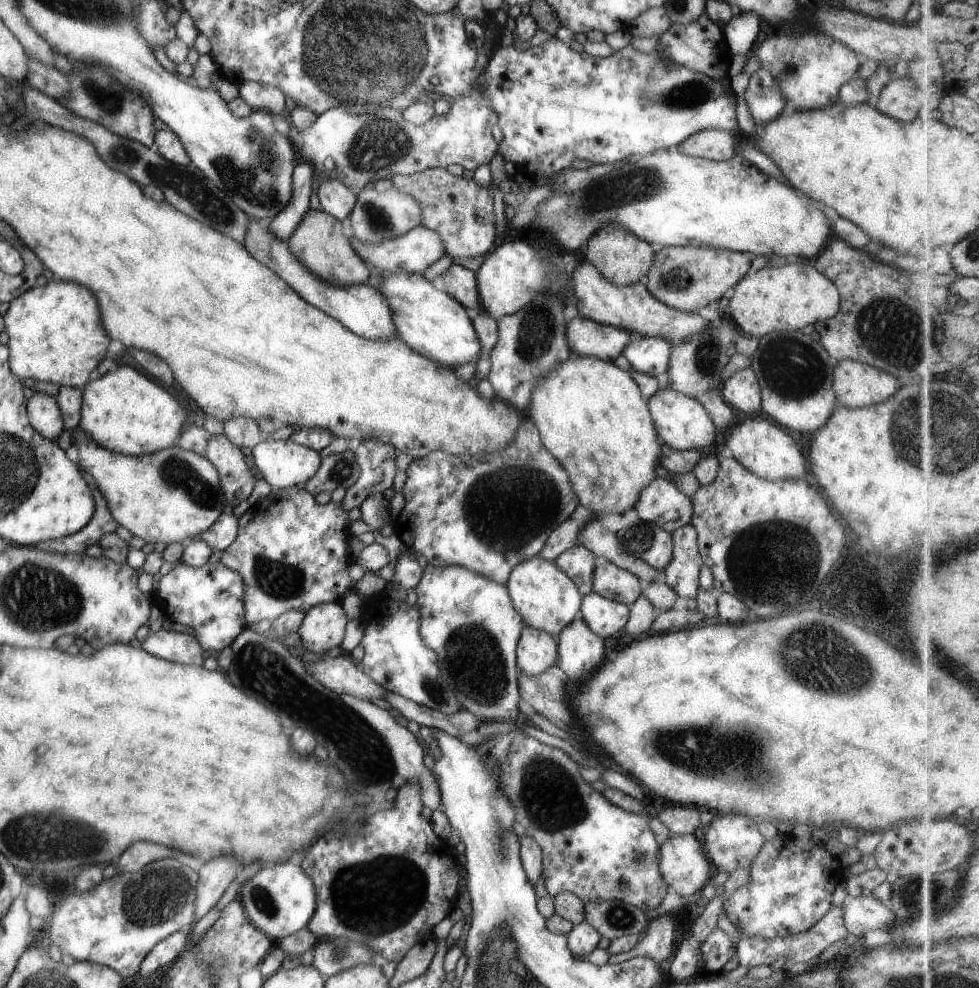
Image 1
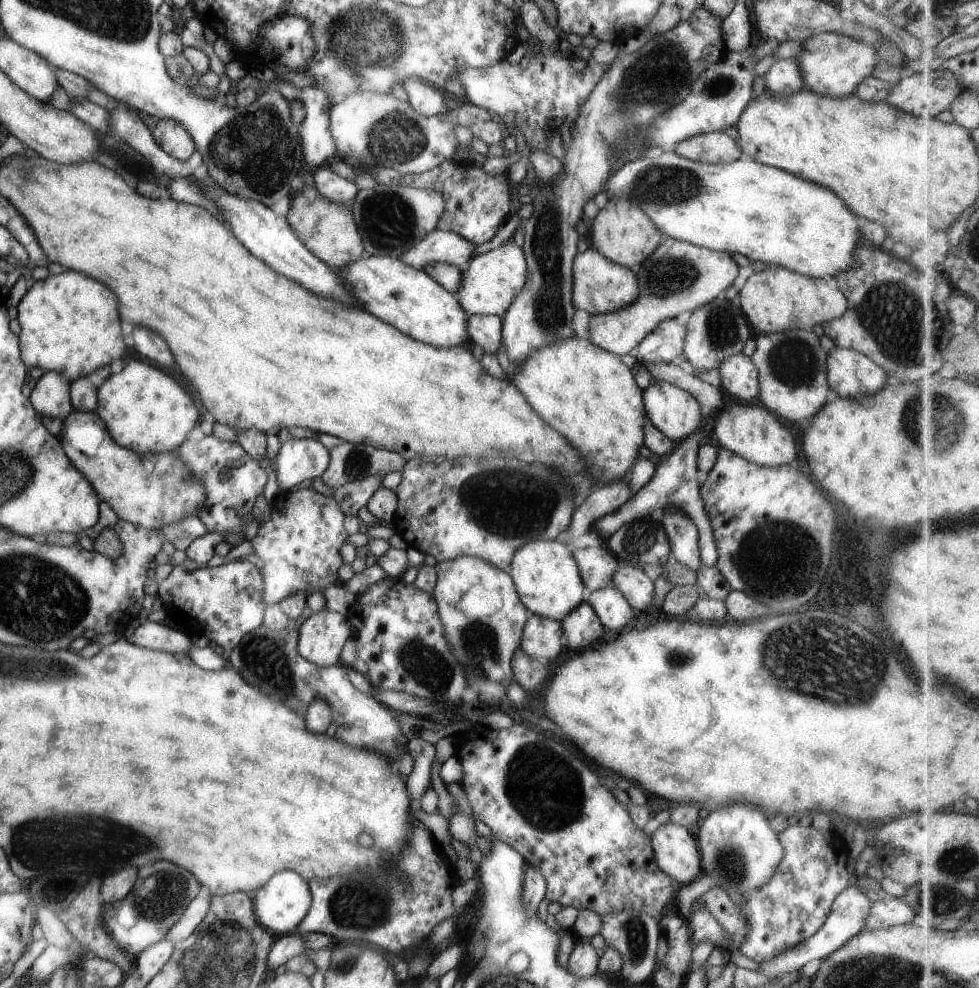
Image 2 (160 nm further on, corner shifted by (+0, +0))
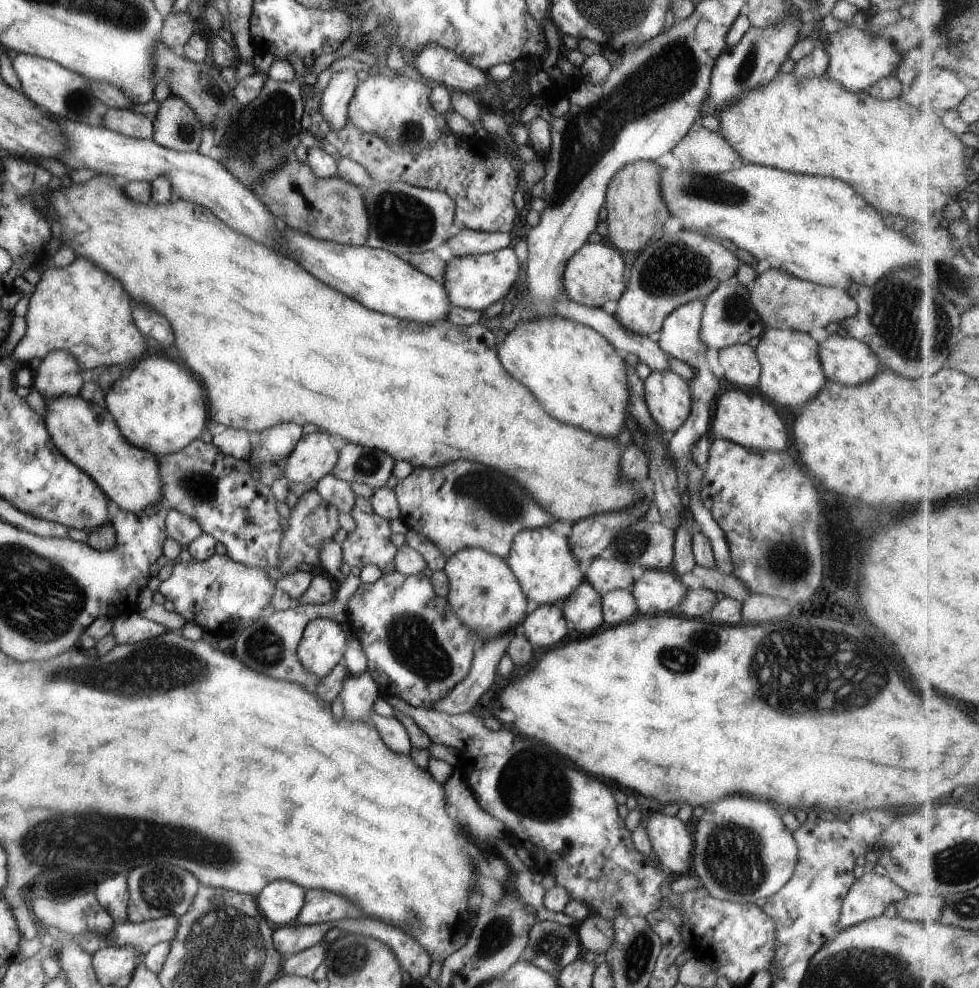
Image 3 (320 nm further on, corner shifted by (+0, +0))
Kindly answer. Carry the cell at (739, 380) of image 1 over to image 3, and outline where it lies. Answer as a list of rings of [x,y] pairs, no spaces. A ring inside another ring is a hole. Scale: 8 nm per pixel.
[[[734,344],[719,351],[724,377],[737,389],[749,390],[758,386],[761,365],[749,344]]]

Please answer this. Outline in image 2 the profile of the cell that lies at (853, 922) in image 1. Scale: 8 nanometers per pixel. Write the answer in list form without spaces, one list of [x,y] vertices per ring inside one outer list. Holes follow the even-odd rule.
[[[890,894],[884,900],[868,903],[868,919],[863,929],[887,929],[894,925],[917,923],[915,910],[900,897]]]

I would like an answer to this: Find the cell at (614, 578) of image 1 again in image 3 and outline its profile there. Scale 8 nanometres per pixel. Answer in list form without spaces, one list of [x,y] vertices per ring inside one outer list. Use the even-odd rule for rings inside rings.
[[[648,569],[628,586],[636,600],[638,610],[644,615],[656,615],[678,607],[687,588],[674,572]]]

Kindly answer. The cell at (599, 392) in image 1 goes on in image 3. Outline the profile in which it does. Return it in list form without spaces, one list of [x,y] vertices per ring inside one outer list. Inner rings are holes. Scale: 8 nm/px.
[[[556,315],[556,318],[532,319],[532,322],[521,321],[519,325],[506,333],[506,338],[496,347],[500,362],[511,376],[514,376],[524,388],[540,400],[544,410],[560,422],[578,426],[596,434],[598,438],[617,440],[620,430],[627,426],[628,402],[630,402],[630,386],[628,386],[628,368],[624,355],[602,334],[578,322],[572,322]]]

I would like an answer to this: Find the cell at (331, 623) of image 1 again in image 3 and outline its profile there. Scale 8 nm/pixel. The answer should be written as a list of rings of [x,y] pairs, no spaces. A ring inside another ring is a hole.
[[[319,617],[306,626],[297,658],[308,672],[322,679],[343,660],[347,642],[340,623]]]

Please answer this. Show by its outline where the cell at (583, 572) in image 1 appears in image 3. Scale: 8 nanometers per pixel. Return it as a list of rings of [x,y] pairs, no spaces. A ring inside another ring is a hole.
[[[598,556],[592,560],[586,573],[586,581],[590,582],[601,596],[613,589],[628,589],[634,584],[632,564],[622,563],[617,559],[605,559]]]

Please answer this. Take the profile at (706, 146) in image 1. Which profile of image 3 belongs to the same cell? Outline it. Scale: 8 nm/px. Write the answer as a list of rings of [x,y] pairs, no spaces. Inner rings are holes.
[[[697,124],[672,148],[682,168],[697,174],[721,174],[744,164],[726,138]]]

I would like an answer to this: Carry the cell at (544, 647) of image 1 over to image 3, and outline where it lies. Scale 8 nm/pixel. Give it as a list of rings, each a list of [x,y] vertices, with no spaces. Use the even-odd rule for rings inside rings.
[[[555,604],[533,606],[526,616],[521,630],[528,641],[537,649],[560,644],[568,634],[568,622],[563,610]]]

